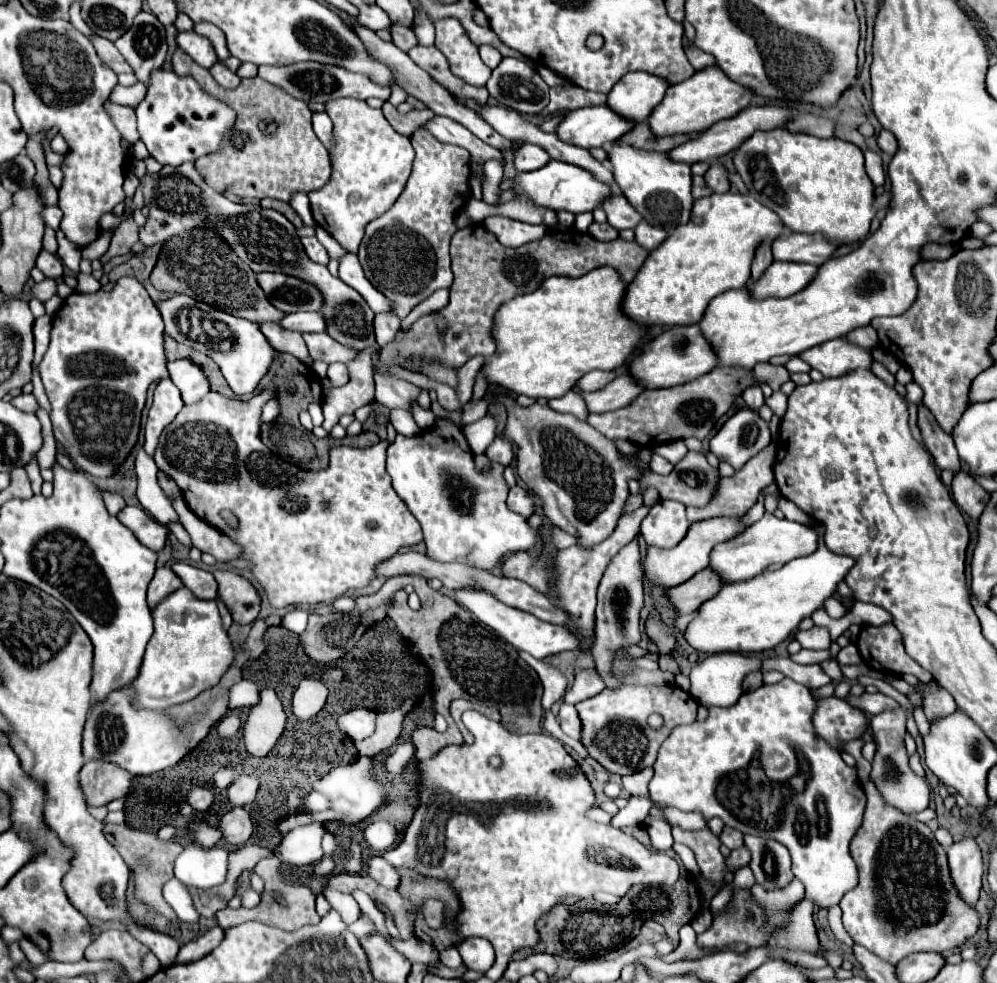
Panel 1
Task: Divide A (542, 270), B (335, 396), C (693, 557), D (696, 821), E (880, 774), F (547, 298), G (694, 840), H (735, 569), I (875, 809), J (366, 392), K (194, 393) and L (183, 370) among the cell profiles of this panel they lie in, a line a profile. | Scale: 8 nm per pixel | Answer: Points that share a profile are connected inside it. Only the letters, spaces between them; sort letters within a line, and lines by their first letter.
A
B J
C
D
E
F
G
H
I
K L

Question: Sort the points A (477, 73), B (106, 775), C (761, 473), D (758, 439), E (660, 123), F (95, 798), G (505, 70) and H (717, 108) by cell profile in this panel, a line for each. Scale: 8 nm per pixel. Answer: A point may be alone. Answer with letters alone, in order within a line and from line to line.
A
B F
C
D
E H
G

